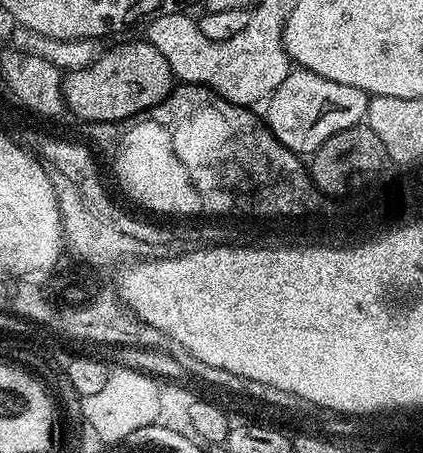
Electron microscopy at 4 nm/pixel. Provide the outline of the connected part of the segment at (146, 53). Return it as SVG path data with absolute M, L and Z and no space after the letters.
M138 40L138 42L125 42L114 50L106 49L91 64L68 71L61 84L61 95L65 97L68 113L71 112L75 117L81 118L82 123L121 122L159 104L172 93L174 87L173 70L167 64L163 52L159 52L159 48L155 48L149 42Z

